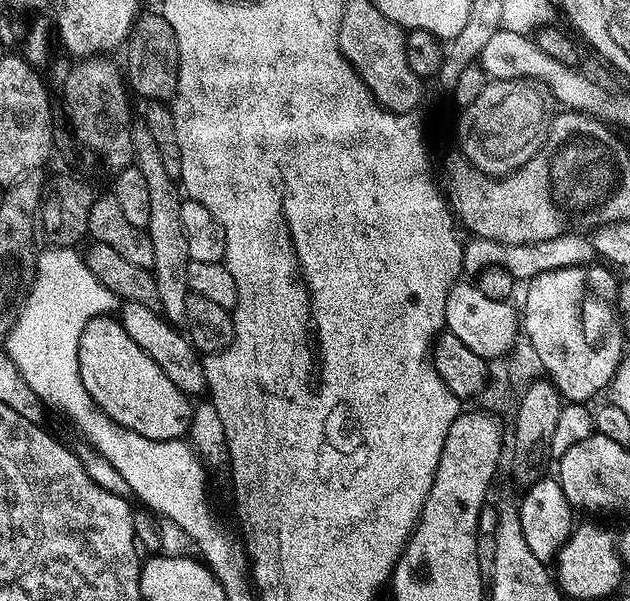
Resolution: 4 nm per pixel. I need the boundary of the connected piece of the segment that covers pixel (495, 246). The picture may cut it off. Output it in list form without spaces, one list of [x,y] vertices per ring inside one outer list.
[[[573,233],[571,235],[559,235],[550,237],[550,241],[538,241],[530,245],[505,245],[498,241],[489,239],[469,238],[463,244],[464,266],[463,270],[470,273],[469,276],[479,275],[482,269],[490,265],[504,267],[517,281],[527,281],[538,277],[542,273],[550,273],[554,269],[570,269],[571,267],[587,268],[588,263],[597,262],[598,256],[591,238],[584,233]]]

